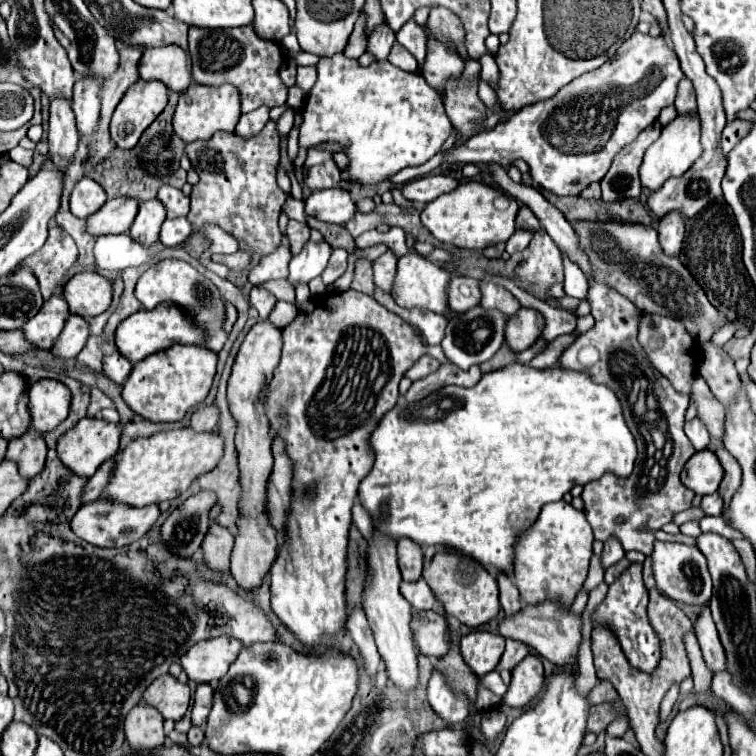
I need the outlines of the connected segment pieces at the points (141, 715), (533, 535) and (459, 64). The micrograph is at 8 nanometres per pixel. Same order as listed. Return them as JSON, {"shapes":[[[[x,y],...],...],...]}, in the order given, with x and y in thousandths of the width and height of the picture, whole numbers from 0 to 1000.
{"shapes":[[[[185,927],[175,940],[167,946],[167,978],[175,988],[183,991],[196,991],[196,988],[209,988],[217,983],[220,972],[214,964],[214,946],[196,930]]],[[[749,663],[725,665],[717,671],[712,687],[696,700],[680,721],[677,763],[696,800],[714,800],[720,795],[738,795],[754,803],[778,763],[786,708],[770,676]]],[[[566,52],[566,73],[558,86],[558,102],[566,112],[577,115],[577,120],[587,120],[587,112],[595,102],[606,102],[614,91],[614,81],[608,73],[595,70],[587,57],[577,52]]]]}

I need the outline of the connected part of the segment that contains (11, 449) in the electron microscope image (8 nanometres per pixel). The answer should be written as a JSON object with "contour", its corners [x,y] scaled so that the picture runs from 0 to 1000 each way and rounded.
{"contour":[[[34,570],[26,581],[16,581],[11,586],[8,607],[24,615],[24,623],[32,634],[48,631],[58,620],[61,610],[61,586],[53,573]]]}

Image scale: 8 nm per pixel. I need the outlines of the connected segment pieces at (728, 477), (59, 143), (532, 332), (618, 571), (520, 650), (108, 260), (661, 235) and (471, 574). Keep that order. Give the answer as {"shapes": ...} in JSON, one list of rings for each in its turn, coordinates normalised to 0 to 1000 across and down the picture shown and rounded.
{"shapes":[[[[958,591],[947,594],[947,602],[950,602],[950,607],[952,607],[952,612],[955,612],[955,620],[958,620],[958,631],[955,631],[955,639],[952,639],[950,649],[952,649],[952,655],[958,657],[958,668],[963,671],[968,655],[971,655],[971,652],[976,649],[976,644],[979,644],[981,623],[979,623],[979,615],[974,612],[974,607],[971,607]]],[[[71,128],[66,134],[66,171],[63,171],[63,192],[66,208],[85,229],[101,202],[103,173],[98,160],[95,136],[87,128]]],[[[690,406],[672,422],[669,433],[669,459],[688,467],[698,462],[720,438],[720,419],[714,411]]],[[[823,739],[820,745],[815,745],[815,747],[810,747],[810,750],[804,750],[804,755],[799,758],[799,769],[807,774],[807,771],[812,771],[831,750],[833,750],[836,745],[831,742],[831,739]]],[[[669,845],[669,861],[667,861],[664,872],[661,872],[661,885],[677,888],[680,880],[683,880],[685,874],[690,874],[690,872],[698,866],[698,861],[701,861],[698,853],[693,853],[693,851],[688,851],[688,848]]],[[[169,308],[132,311],[127,313],[124,340],[127,340],[127,353],[132,356],[161,358],[167,353],[180,353],[180,351],[193,348],[214,329],[217,329],[214,321],[206,321],[198,329],[185,327],[180,319],[172,316]]],[[[889,279],[884,284],[878,284],[870,295],[870,316],[873,324],[878,329],[878,335],[884,337],[894,337],[902,327],[902,316],[905,316],[905,287],[897,279]]],[[[579,729],[569,745],[569,750],[561,753],[561,766],[574,782],[577,792],[587,800],[590,811],[616,829],[635,829],[653,819],[661,808],[661,795],[659,795],[659,774],[656,763],[651,763],[635,745],[616,734],[606,731],[590,731]]]]}

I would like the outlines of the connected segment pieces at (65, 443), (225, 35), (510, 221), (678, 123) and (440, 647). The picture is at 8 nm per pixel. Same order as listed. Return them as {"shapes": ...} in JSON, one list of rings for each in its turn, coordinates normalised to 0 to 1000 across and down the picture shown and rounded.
{"shapes":[[[[111,552],[77,581],[74,599],[77,599],[77,607],[85,612],[85,618],[90,618],[98,628],[116,634],[127,626],[127,620],[138,610],[148,607],[156,599],[156,591],[159,591],[159,565],[156,562],[146,562],[135,554]]],[[[333,33],[310,36],[310,38],[265,38],[251,36],[251,78],[254,78],[254,102],[265,112],[286,115],[304,110],[317,120],[317,147],[328,149],[347,139],[362,142],[376,139],[381,115],[373,110],[368,94],[376,83],[373,60],[365,54],[344,52],[336,44]]],[[[614,239],[601,253],[587,255],[579,263],[569,266],[558,276],[558,295],[585,321],[638,332],[648,324],[675,316],[675,311],[680,308],[680,290],[685,276],[688,276],[685,266],[669,261],[667,253],[635,239]]],[[[894,152],[884,165],[876,168],[873,181],[857,194],[849,221],[847,221],[847,237],[849,245],[860,253],[868,253],[884,234],[897,234],[907,229],[915,216],[926,208],[929,192],[926,192],[926,155],[923,152]]],[[[545,808],[545,840],[550,861],[579,872],[593,861],[593,824],[577,808]]]]}

